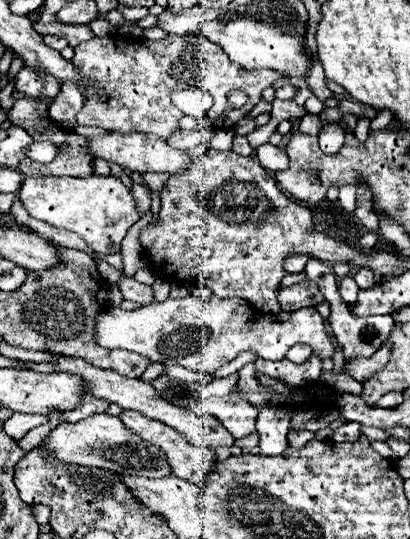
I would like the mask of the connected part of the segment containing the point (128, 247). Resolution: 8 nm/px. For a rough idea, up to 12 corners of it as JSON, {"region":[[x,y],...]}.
{"region":[[148,211],[127,232],[121,244],[127,277],[147,264],[138,235],[152,219]]}

